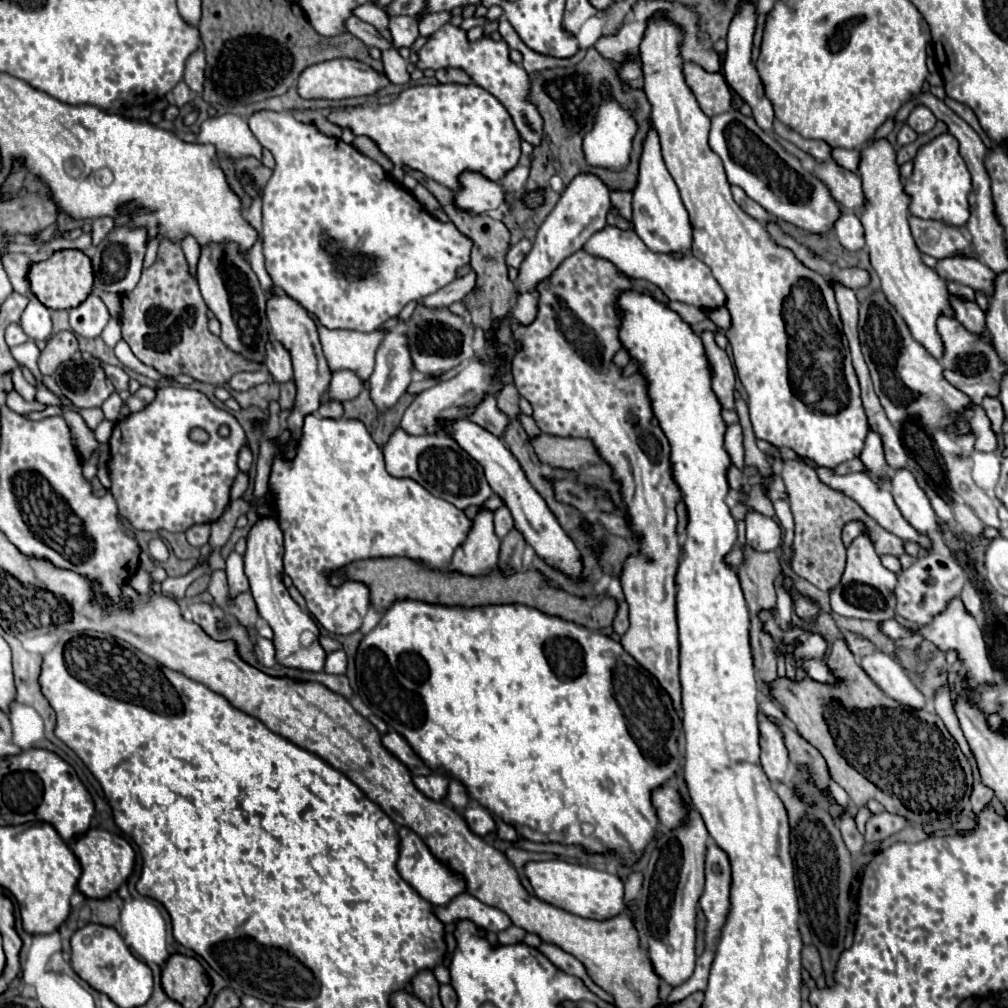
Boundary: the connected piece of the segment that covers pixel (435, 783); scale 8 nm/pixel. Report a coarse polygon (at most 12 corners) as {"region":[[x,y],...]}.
{"region":[[446,774],[418,780],[428,798],[442,802],[448,794]]}

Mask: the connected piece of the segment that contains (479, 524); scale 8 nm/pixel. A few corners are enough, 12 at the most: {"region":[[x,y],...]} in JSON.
{"region":[[480,508],[448,570],[470,576],[498,564],[494,514]]}

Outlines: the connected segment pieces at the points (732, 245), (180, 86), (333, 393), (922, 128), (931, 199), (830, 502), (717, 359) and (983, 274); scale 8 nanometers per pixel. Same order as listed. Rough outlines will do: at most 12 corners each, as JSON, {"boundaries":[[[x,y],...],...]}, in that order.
{"boundaries":[[[640,42],[644,92],[726,292],[756,438],[816,466],[868,418],[832,286],[734,202],[684,78]],[[184,82],[166,94],[172,106],[182,108],[192,92]],[[334,370],[328,396],[346,402],[364,382],[352,370]],[[916,106],[906,124],[916,134],[930,132],[936,118],[928,108]],[[952,134],[924,144],[904,184],[910,212],[968,220],[970,172]],[[784,460],[794,516],[790,570],[828,592],[844,572],[840,532],[862,520],[876,552],[904,554],[850,496]],[[714,332],[702,340],[712,364],[712,390],[722,408],[734,408],[736,372]],[[976,256],[936,262],[944,280],[992,292],[992,270]]]}

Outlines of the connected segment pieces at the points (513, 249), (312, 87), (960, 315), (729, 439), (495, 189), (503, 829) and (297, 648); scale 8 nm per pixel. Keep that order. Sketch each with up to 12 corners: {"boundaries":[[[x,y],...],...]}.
{"boundaries":[[[528,238],[510,246],[506,264],[518,268],[532,248]],[[328,60],[298,78],[302,98],[370,96],[388,78],[358,60]],[[950,294],[950,308],[970,332],[984,330],[984,312],[974,300]],[[740,424],[728,426],[724,438],[732,464],[744,470]],[[480,172],[458,176],[454,206],[486,214],[506,202],[500,182]],[[498,824],[498,837],[512,843],[520,839],[516,828]],[[260,518],[244,554],[258,614],[274,630],[276,660],[320,672],[326,652],[282,584],[284,544],[274,518]]]}

